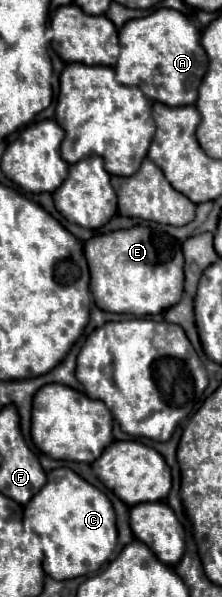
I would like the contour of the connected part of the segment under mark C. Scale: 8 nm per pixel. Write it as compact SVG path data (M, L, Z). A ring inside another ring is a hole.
M70 468L50 470L46 478L48 482L42 490L22 506L22 532L16 536L22 542L22 550L40 550L42 570L54 580L98 572L110 560L118 542L112 502Z

